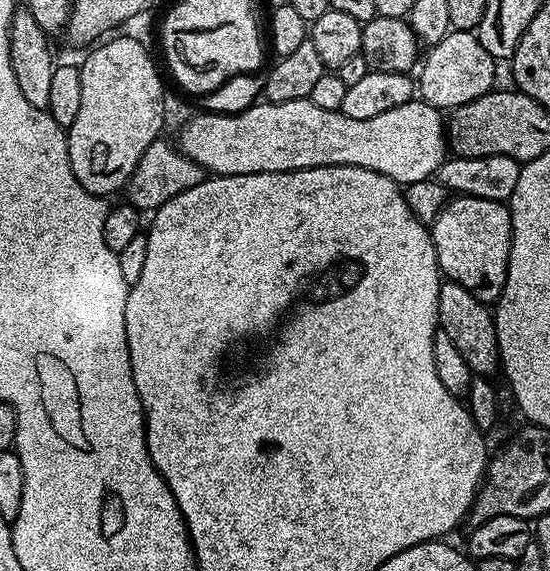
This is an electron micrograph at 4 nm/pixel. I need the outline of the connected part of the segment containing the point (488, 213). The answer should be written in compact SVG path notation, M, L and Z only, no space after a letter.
M454 196L436 216L429 227L434 242L439 271L449 281L468 288L476 300L487 304L497 303L504 292L504 280L508 276L510 259L510 208L506 202L494 202L491 198Z

